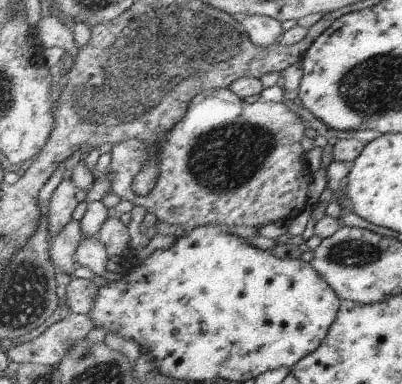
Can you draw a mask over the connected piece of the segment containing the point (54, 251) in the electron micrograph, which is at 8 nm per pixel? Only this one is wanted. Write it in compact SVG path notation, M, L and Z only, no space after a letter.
M71 218L66 226L63 226L59 233L51 238L49 243L52 264L71 274L71 278L73 278L72 274L75 266L74 253L82 238L83 230L79 220Z

